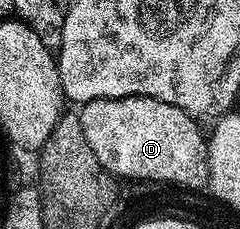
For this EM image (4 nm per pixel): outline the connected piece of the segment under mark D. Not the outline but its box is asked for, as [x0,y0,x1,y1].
[77,95,209,189]

